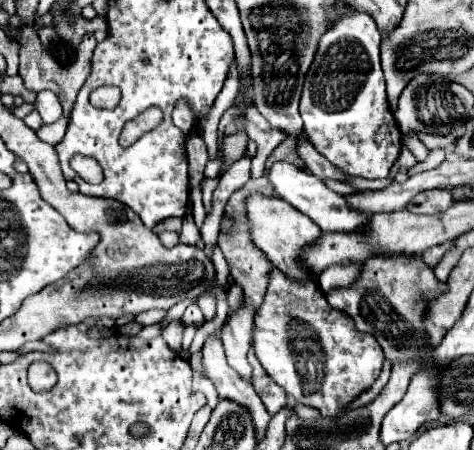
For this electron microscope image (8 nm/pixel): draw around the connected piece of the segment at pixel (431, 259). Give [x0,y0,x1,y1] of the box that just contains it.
[421,242,453,268]

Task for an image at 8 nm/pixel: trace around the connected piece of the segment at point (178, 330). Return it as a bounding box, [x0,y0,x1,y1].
[163,320,185,352]

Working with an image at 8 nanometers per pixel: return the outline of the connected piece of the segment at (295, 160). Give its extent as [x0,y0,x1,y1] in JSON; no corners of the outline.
[265,136,305,170]

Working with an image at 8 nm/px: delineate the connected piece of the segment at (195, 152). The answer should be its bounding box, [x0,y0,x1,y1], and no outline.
[187,136,207,188]

